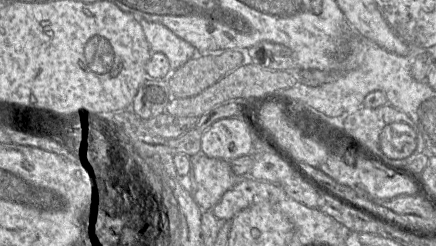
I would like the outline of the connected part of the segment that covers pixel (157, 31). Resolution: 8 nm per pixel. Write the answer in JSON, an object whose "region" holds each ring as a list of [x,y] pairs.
{"region":[[[144,18],[137,19],[152,52],[161,52],[168,58],[171,72],[198,55],[198,51],[193,45],[178,37],[163,24]]]}

